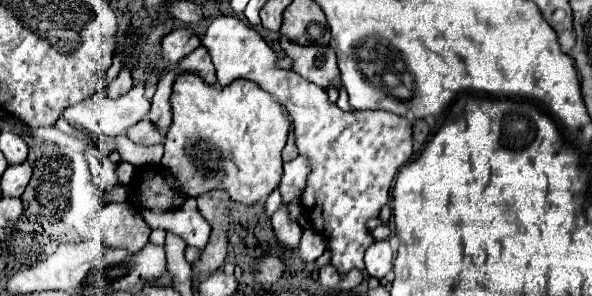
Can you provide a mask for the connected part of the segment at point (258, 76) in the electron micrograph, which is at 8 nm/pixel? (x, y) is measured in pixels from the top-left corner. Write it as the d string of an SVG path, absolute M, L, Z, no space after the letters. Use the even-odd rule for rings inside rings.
M218 16L212 26L208 26L202 44L208 48L212 62L216 66L216 76L218 76L218 84L226 86L232 80L238 78L246 78L246 80L254 80L256 84L260 84L262 90L276 90L276 98L278 102L284 104L284 108L288 110L288 114L292 116L294 128L296 128L296 146L300 150L300 154L306 154L310 158L310 166L312 166L312 174L308 178L308 186L304 190L306 192L314 192L312 198L304 198L302 194L302 212L312 220L314 218L314 230L324 234L326 242L328 242L328 250L332 250L332 264L340 270L340 272L350 272L352 268L364 270L364 252L366 248L374 242L372 236L366 230L366 220L376 218L382 210L382 206L388 202L388 192L392 186L392 180L398 172L400 166L404 166L410 156L412 156L412 124L410 120L392 114L392 112L382 112L382 110L374 110L374 112L342 112L336 104L328 102L328 94L300 78L298 74L294 74L292 70L276 70L276 54L272 52L272 48L260 38L260 34L250 28L246 22L234 18L234 16ZM374 182L386 184L386 188L374 188Z

